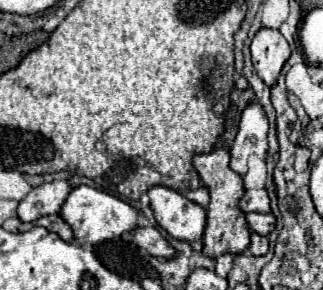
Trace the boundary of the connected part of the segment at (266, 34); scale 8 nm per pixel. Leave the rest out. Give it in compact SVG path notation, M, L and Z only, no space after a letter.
M260 28L250 44L252 62L258 76L264 80L266 86L276 82L284 62L290 58L290 46L286 38L276 28Z

